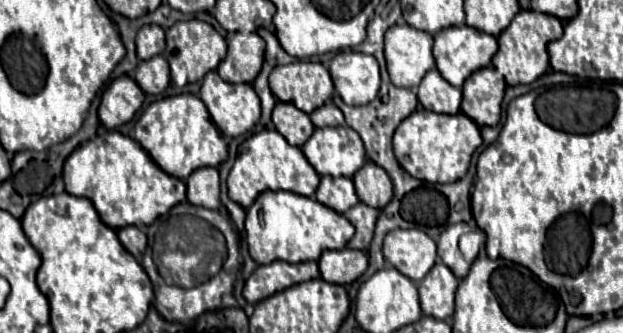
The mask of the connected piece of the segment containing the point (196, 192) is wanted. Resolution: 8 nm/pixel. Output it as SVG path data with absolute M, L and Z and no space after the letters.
M206 166L194 170L186 182L186 188L188 188L186 190L188 202L210 210L220 208L220 176L216 168Z

